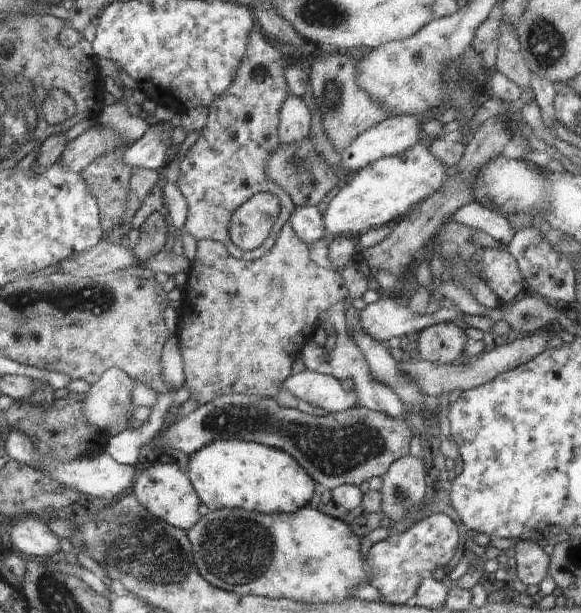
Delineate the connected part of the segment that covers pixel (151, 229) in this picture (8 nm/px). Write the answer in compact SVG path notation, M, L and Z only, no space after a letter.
M162 211L151 213L139 227L140 236L132 250L138 262L145 262L165 248L167 224L164 219L164 211Z

